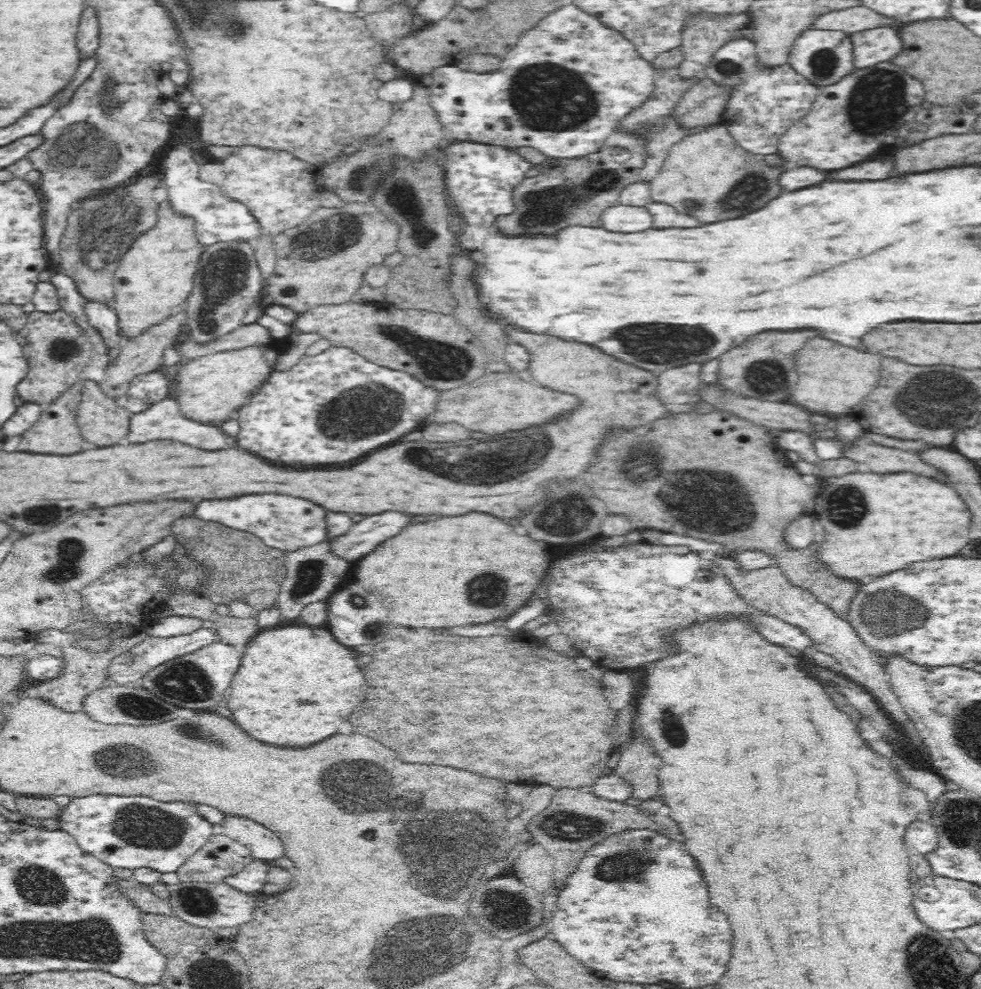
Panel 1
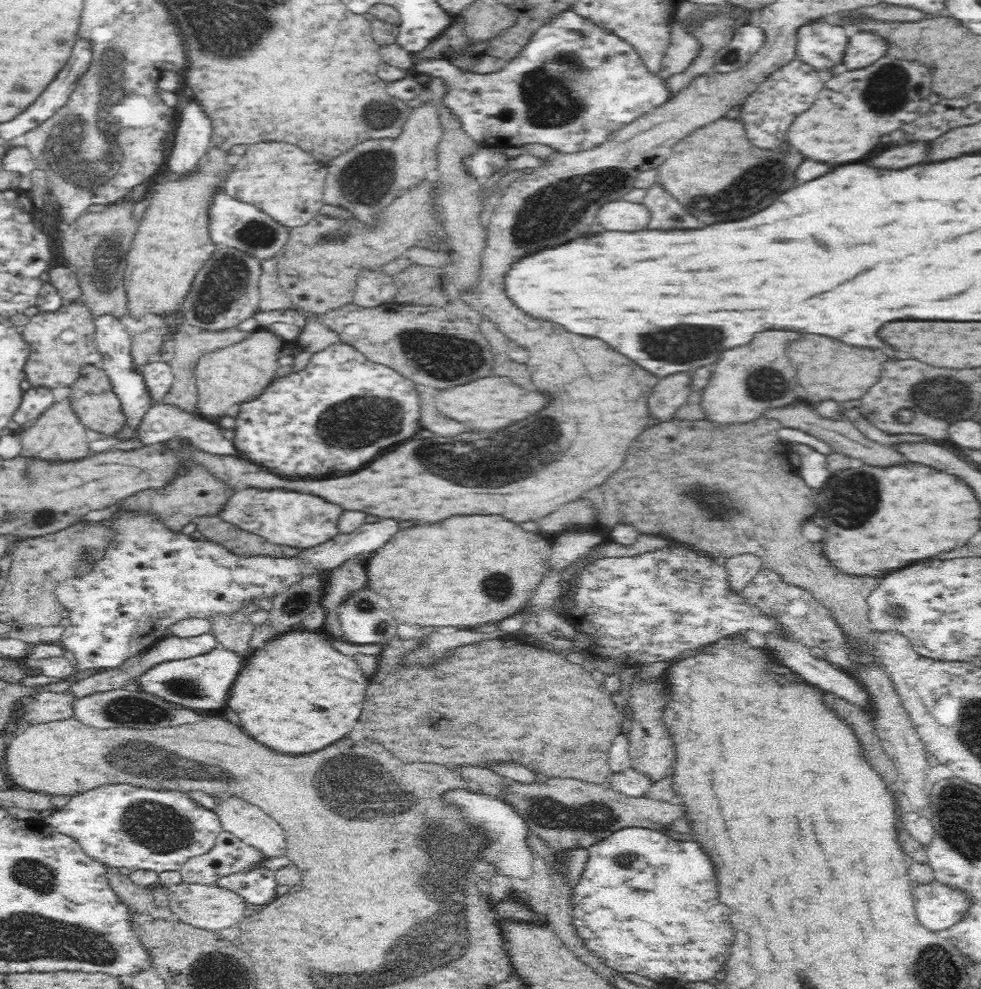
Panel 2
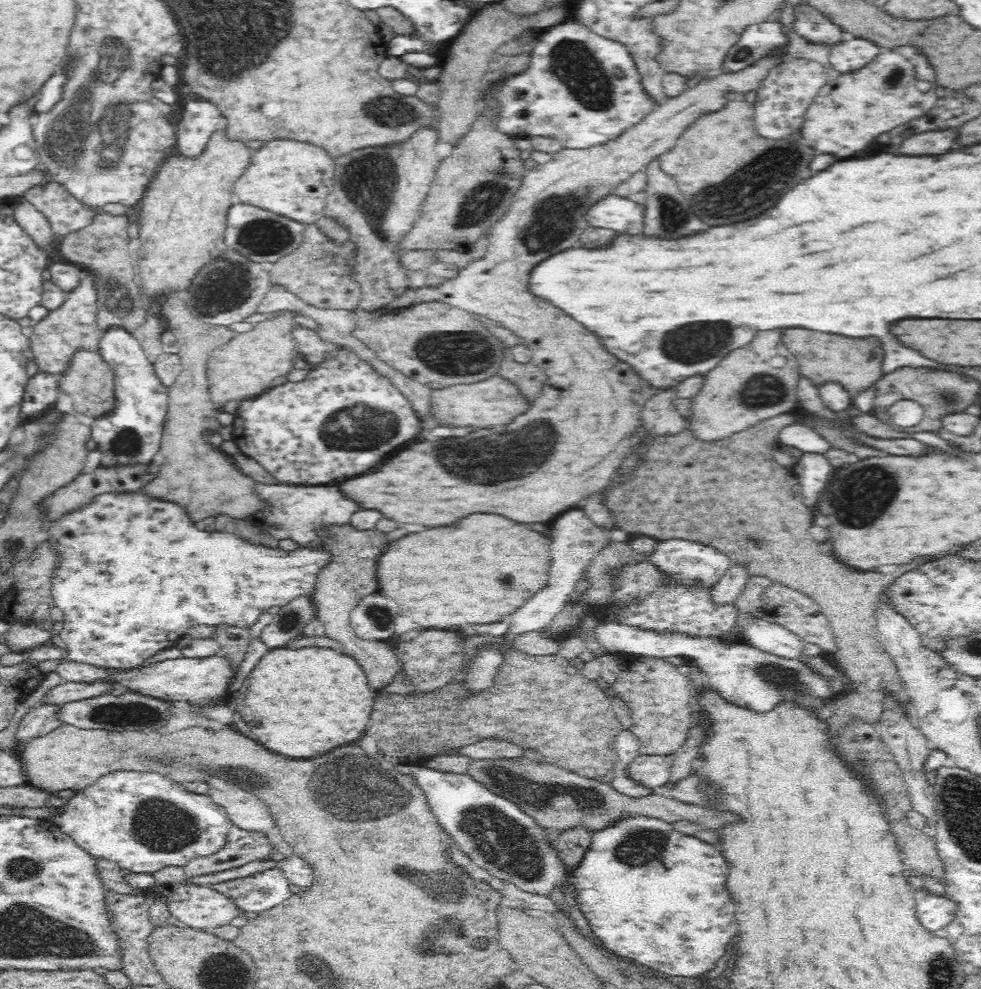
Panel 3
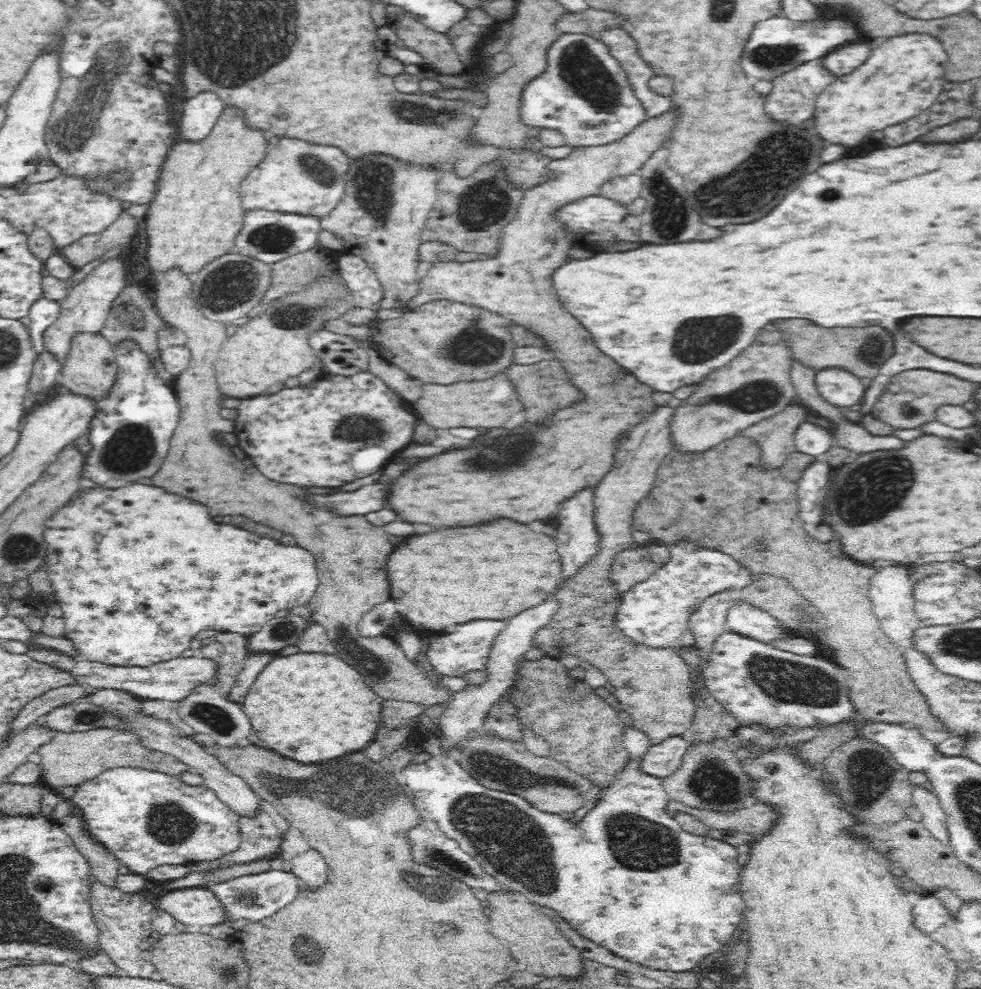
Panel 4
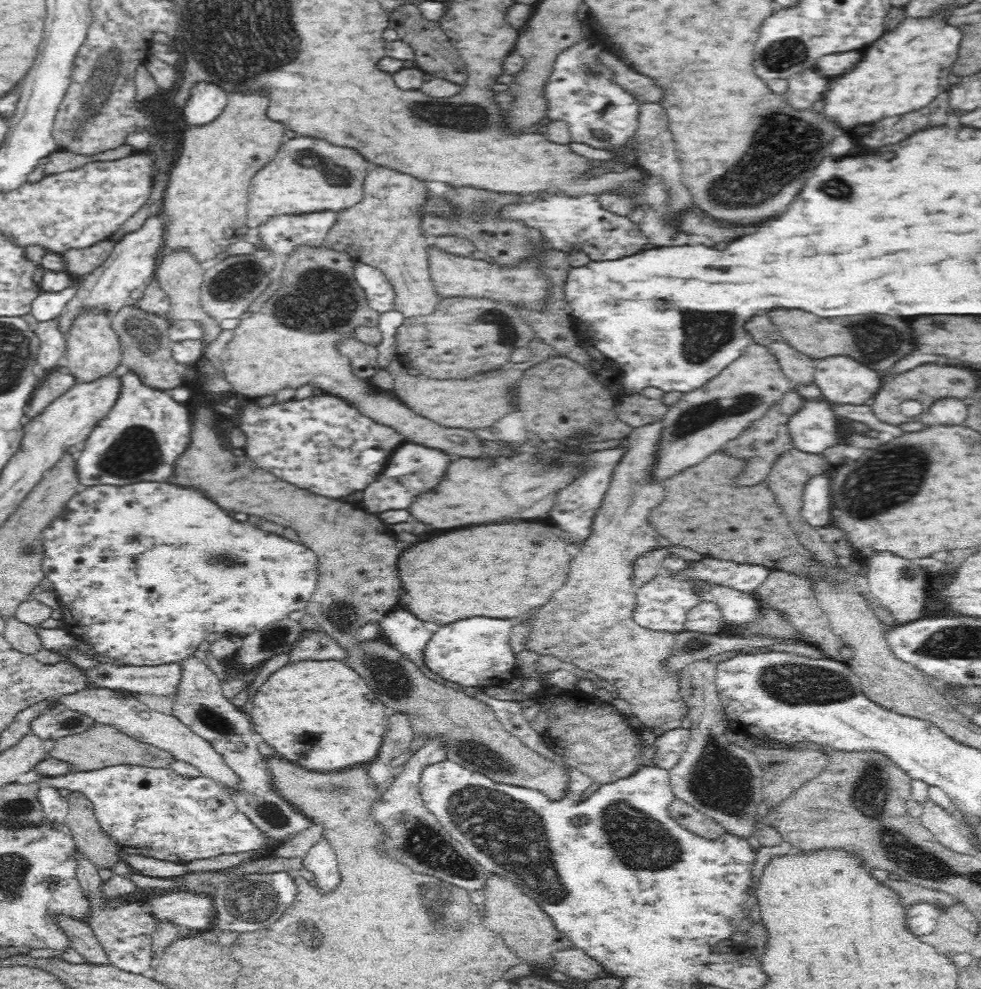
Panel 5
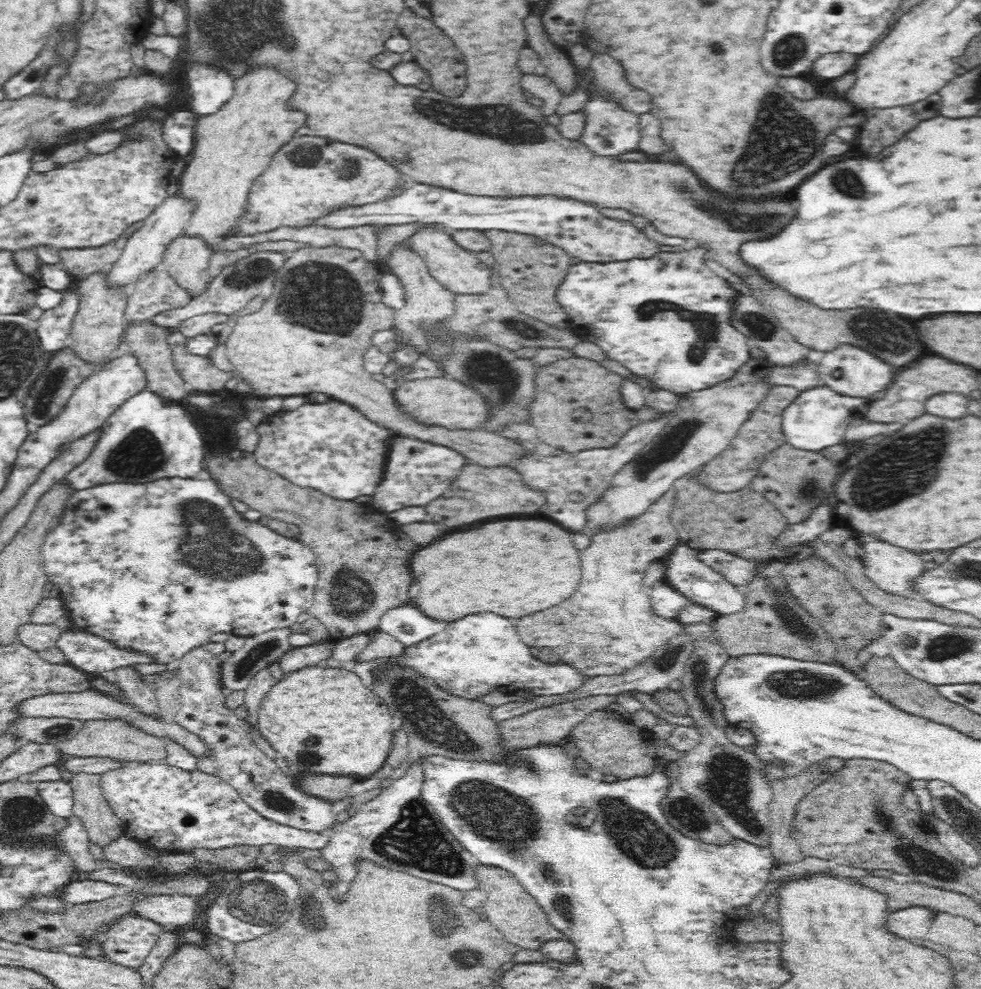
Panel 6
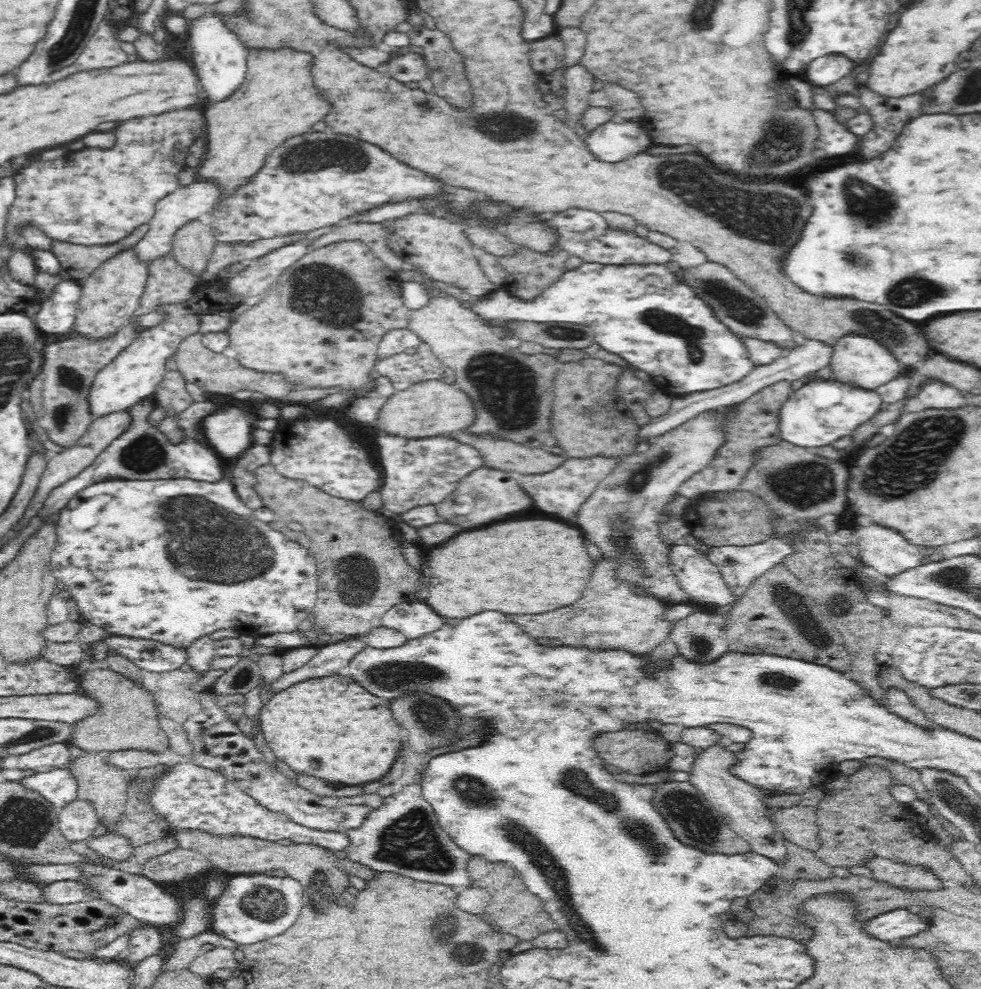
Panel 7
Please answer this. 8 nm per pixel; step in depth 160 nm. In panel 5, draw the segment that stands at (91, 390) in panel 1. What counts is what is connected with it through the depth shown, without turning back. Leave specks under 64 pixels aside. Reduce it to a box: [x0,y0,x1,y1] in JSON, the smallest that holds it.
[62,312,122,384]

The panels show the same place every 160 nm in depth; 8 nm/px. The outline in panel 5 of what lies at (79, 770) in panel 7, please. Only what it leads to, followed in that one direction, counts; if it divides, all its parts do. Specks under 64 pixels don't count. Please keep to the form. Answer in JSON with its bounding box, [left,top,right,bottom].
[64,793,120,870]

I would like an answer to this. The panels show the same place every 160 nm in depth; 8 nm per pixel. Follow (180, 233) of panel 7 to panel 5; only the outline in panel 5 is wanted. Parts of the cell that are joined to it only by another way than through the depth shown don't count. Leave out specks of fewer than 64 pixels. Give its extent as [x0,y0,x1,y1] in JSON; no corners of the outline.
[153,252,222,345]

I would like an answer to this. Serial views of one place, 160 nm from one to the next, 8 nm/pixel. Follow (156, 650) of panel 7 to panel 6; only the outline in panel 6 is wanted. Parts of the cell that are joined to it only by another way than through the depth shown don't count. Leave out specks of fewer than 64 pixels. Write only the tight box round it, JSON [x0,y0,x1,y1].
[54,628,152,676]

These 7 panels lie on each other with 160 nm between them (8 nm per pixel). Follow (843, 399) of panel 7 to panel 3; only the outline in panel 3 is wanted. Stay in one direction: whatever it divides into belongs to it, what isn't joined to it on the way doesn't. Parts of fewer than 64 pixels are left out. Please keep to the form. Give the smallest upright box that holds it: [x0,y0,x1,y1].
[779,422,832,454]

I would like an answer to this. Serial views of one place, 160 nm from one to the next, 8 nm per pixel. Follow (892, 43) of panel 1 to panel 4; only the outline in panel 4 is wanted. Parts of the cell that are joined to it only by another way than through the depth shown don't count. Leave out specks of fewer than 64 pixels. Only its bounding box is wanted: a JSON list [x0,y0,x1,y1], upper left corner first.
[824,38,872,76]

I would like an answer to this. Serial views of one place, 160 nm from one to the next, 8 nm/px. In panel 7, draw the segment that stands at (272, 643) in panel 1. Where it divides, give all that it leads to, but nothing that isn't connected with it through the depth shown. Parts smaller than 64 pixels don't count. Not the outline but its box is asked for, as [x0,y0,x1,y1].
[259,673,400,785]

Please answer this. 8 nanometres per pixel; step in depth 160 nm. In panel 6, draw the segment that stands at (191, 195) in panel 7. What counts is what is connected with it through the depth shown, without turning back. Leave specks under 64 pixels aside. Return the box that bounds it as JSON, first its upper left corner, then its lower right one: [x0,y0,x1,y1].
[103,195,194,289]

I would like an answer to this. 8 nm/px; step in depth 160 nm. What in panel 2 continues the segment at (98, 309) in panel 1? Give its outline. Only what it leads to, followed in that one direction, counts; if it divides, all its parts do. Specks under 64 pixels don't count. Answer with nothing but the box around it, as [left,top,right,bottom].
[93,314,154,446]

